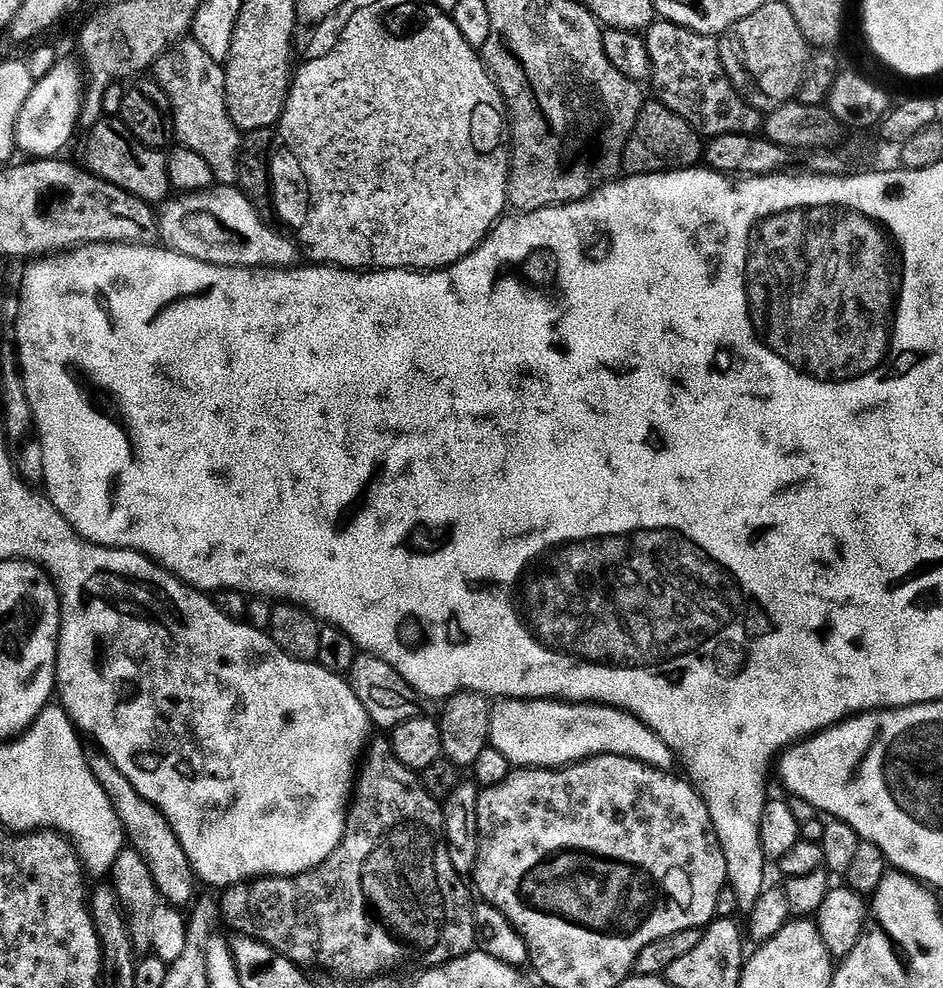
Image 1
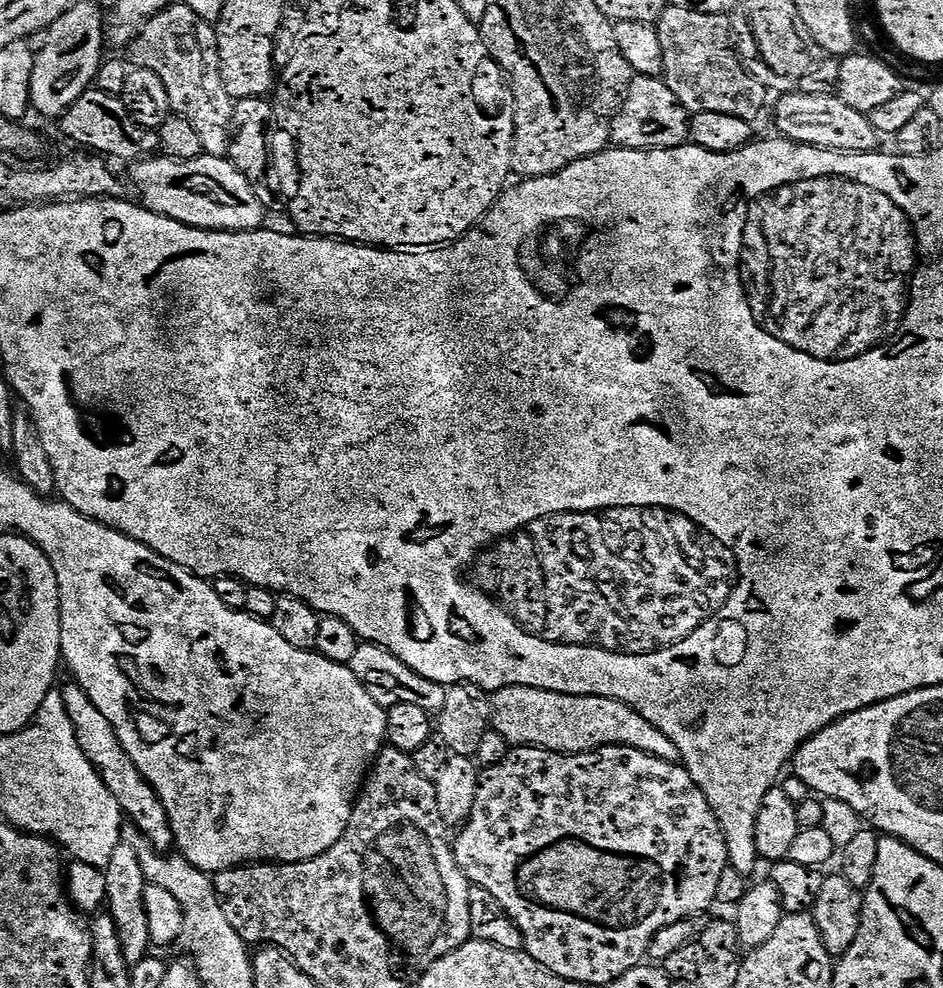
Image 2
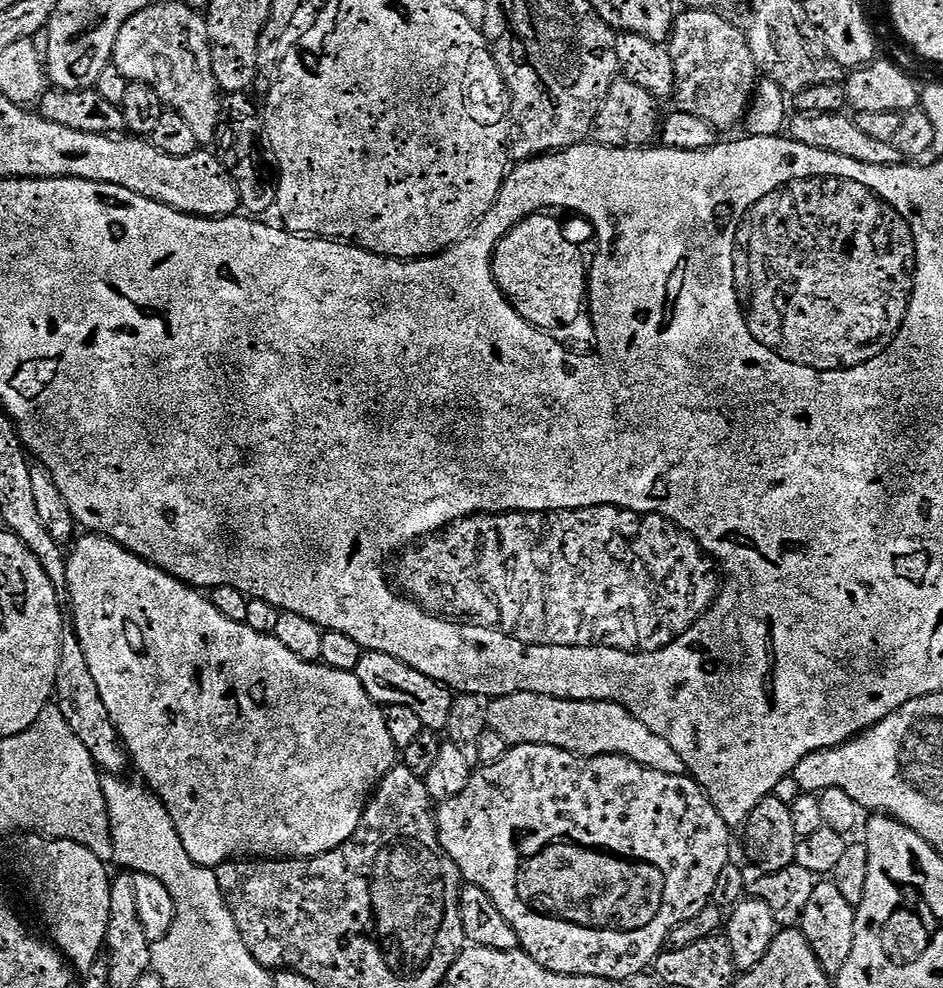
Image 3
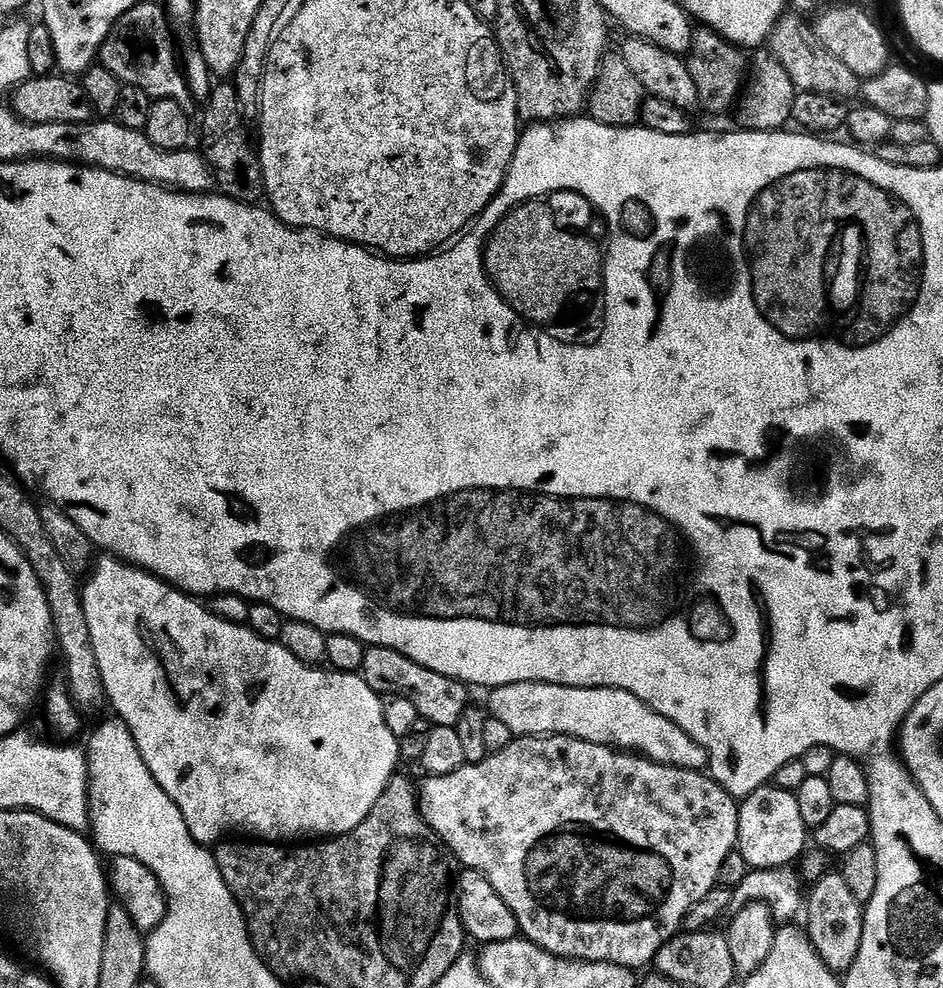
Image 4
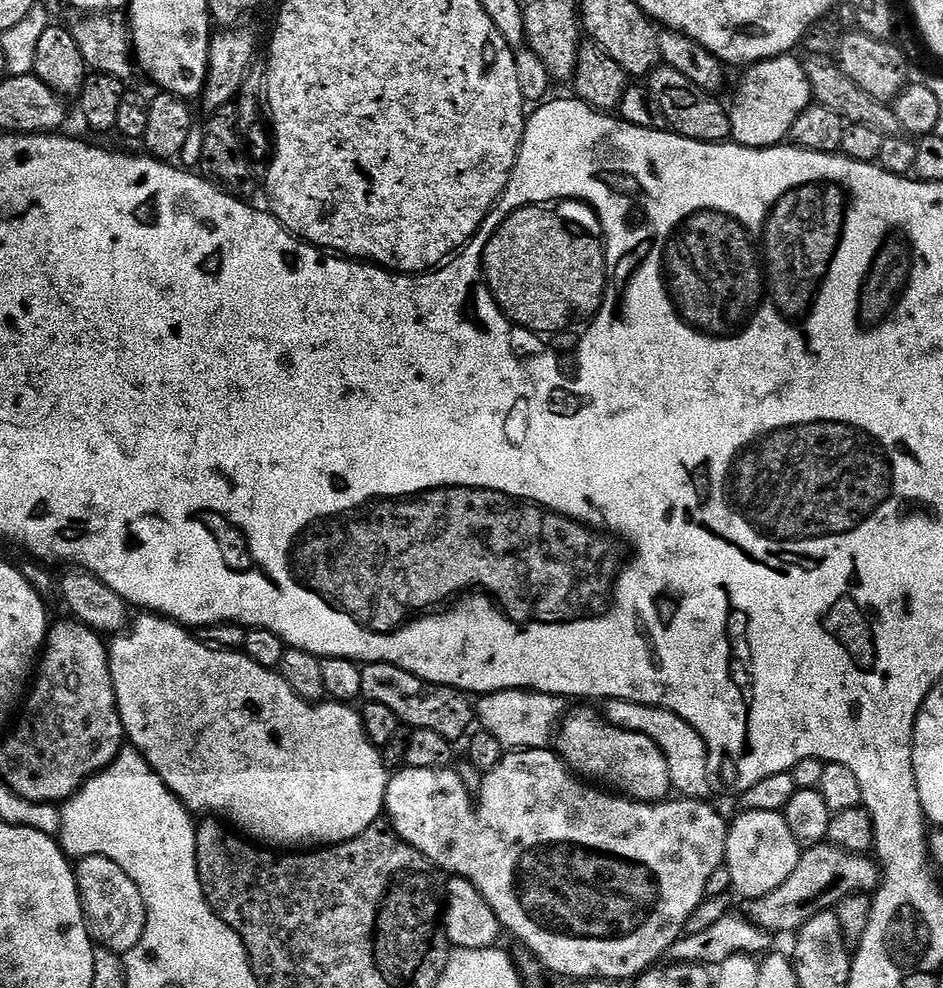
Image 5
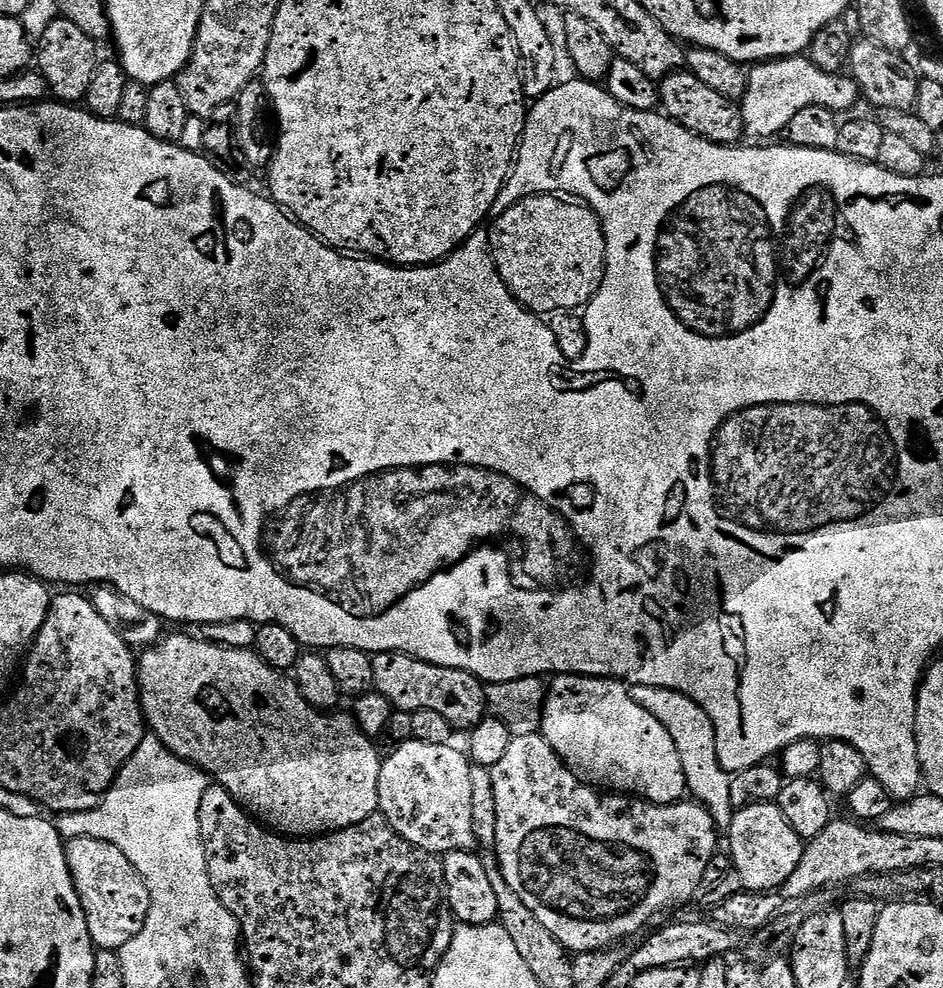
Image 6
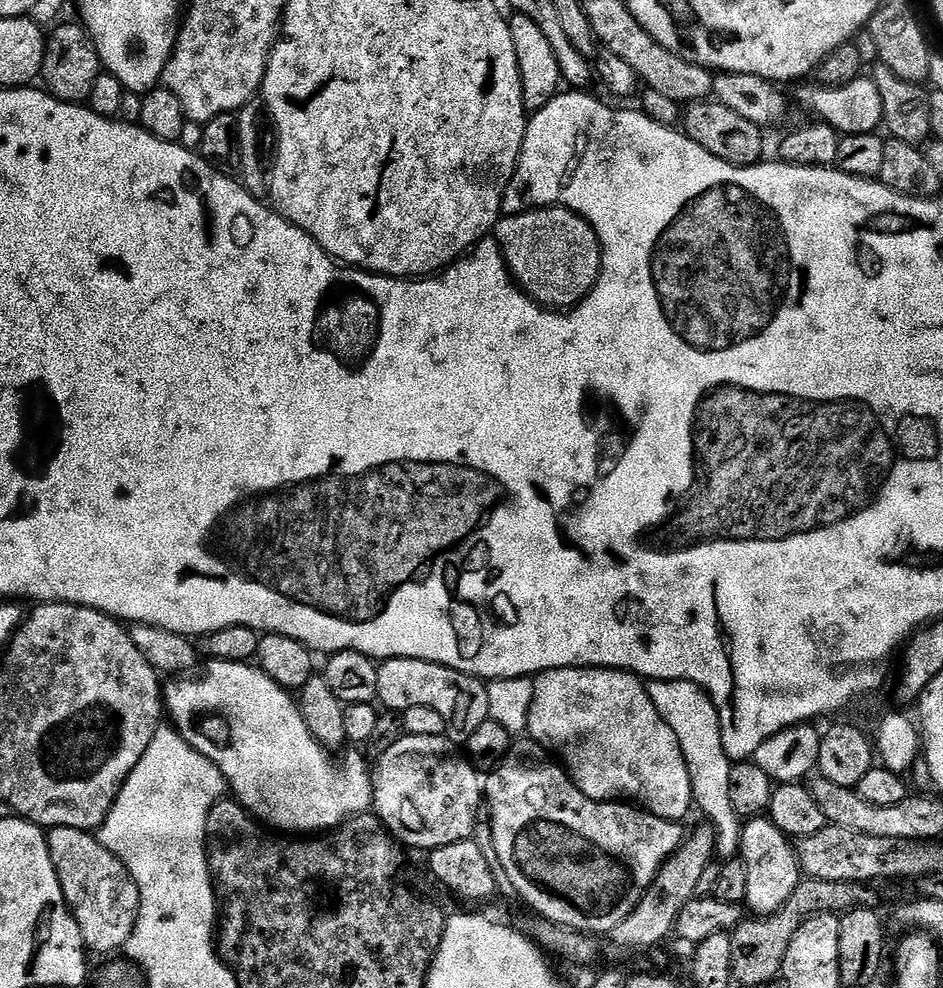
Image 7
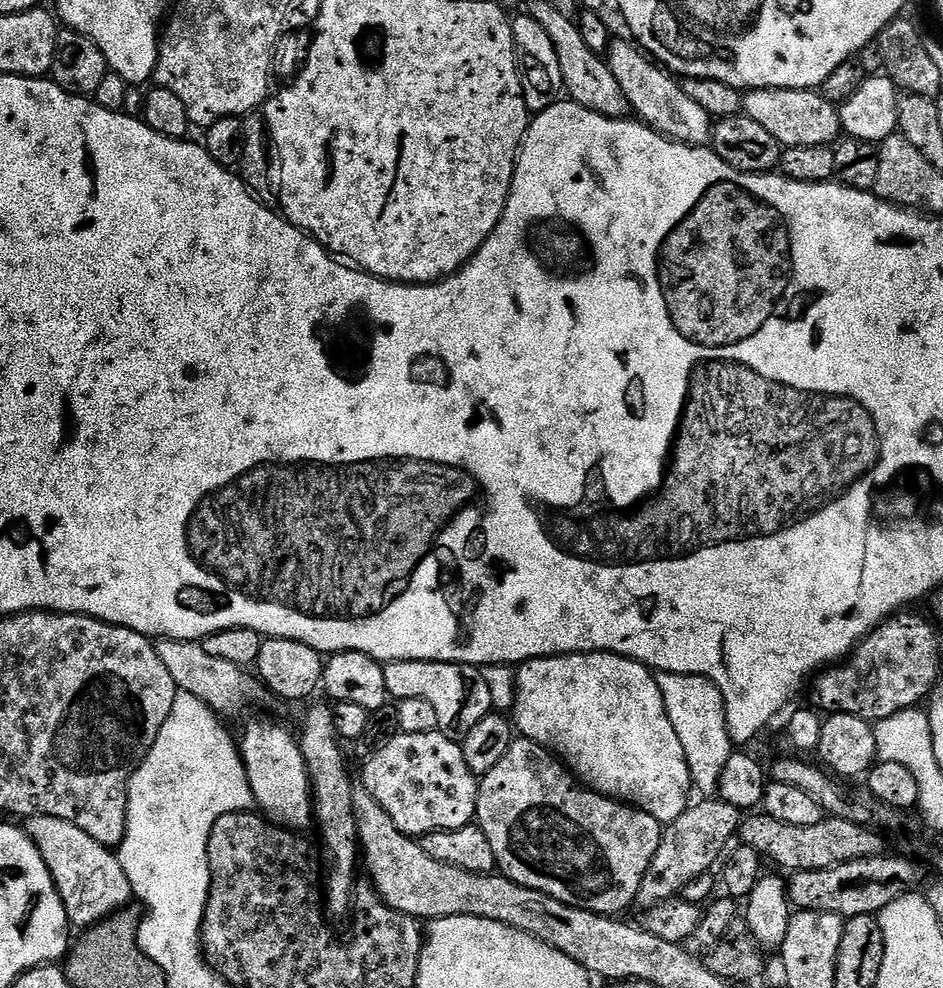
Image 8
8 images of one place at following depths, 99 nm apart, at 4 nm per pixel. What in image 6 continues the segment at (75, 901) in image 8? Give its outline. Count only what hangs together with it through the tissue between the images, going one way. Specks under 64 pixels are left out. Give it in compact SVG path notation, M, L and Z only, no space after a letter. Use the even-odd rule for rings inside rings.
M74 838L64 845L66 862L76 887L78 898L82 902L82 910L86 914L86 926L90 930L93 945L100 950L118 950L126 946L143 928L150 910L150 890L146 890L146 882L134 870L130 858L118 850L118 846L110 846L110 842L102 842L98 838Z

